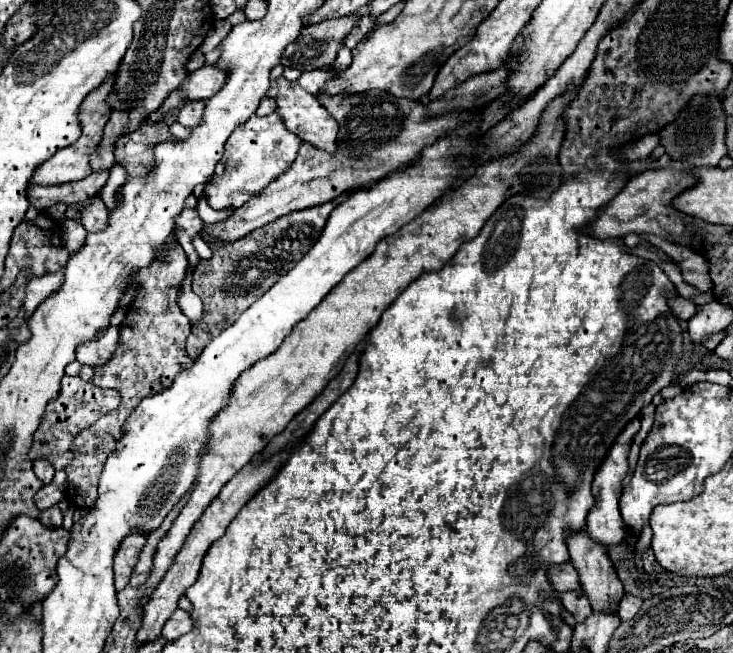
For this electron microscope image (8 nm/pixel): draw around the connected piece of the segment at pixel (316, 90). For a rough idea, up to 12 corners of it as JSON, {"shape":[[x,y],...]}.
{"shape":[[328,69],[304,73],[298,79],[306,91],[320,95],[326,81],[332,79]]}

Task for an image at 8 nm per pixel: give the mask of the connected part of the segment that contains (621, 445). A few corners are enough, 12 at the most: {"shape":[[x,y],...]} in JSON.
{"shape":[[640,421],[618,437],[594,479],[586,533],[600,545],[624,541],[620,481]]}

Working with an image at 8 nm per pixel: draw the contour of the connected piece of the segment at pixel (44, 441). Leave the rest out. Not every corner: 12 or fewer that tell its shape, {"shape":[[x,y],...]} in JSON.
{"shape":[[64,375],[46,405],[30,461],[64,469],[84,425],[118,409],[120,393]]}

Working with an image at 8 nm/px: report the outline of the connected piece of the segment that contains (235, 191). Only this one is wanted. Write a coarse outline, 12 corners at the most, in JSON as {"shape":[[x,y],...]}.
{"shape":[[278,113],[226,141],[202,197],[238,209],[280,177],[302,139]]}

